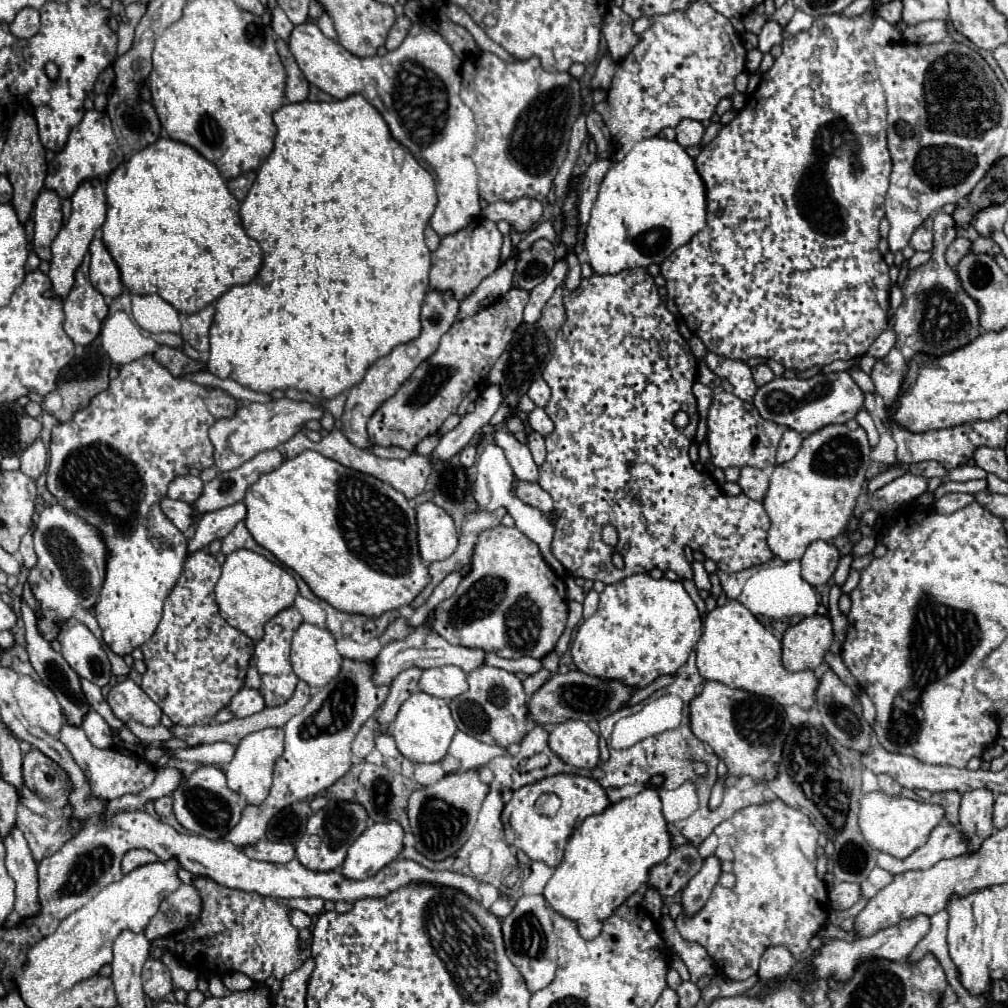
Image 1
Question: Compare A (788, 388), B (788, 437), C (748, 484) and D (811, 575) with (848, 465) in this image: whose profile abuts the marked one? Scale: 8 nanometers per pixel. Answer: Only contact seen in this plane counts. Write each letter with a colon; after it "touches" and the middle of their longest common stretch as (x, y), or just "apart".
A: touches (824, 426)
B: touches (794, 455)
C: touches (768, 487)
D: touches (813, 542)

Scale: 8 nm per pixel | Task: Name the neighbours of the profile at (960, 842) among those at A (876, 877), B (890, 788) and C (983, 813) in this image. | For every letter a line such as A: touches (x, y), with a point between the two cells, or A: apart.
A: touches (884, 869)
B: apart
C: touches (966, 837)

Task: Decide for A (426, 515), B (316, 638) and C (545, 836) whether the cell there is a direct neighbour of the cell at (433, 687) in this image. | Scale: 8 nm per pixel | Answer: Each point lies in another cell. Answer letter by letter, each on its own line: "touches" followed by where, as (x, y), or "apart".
A: apart
B: apart
C: apart

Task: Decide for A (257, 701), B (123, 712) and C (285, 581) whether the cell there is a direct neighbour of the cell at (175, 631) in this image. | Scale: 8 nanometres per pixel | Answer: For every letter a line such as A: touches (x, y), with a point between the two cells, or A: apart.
A: touches (233, 696)
B: touches (151, 698)
C: touches (222, 616)

